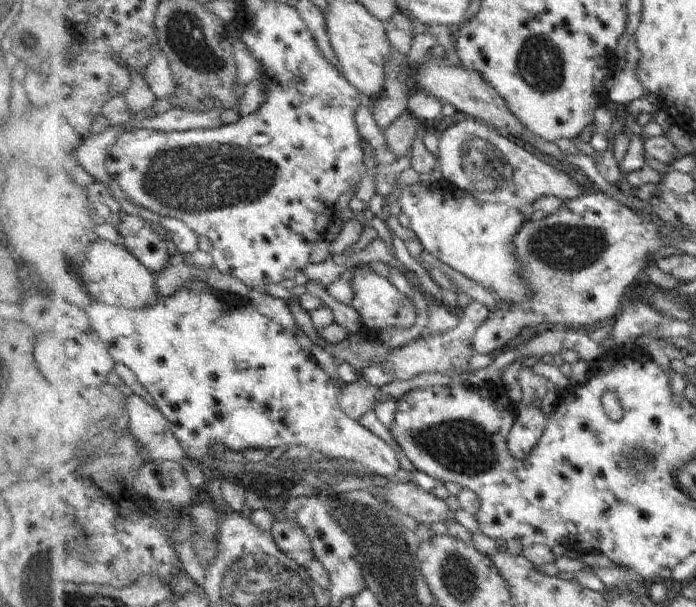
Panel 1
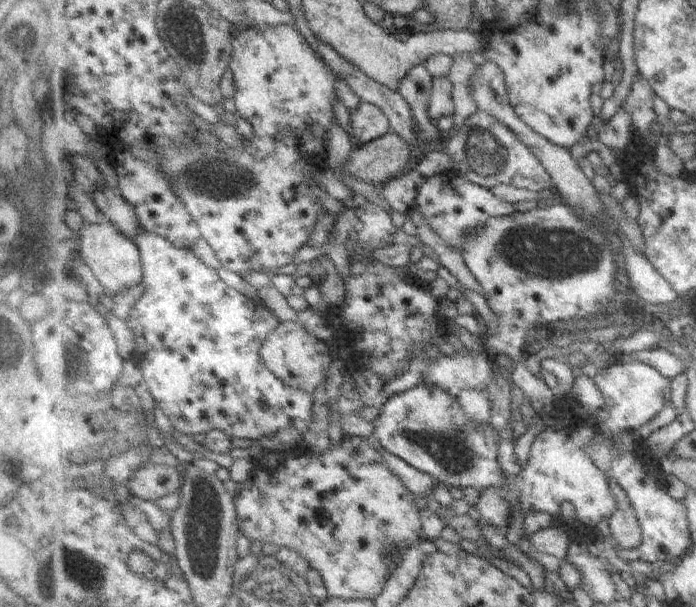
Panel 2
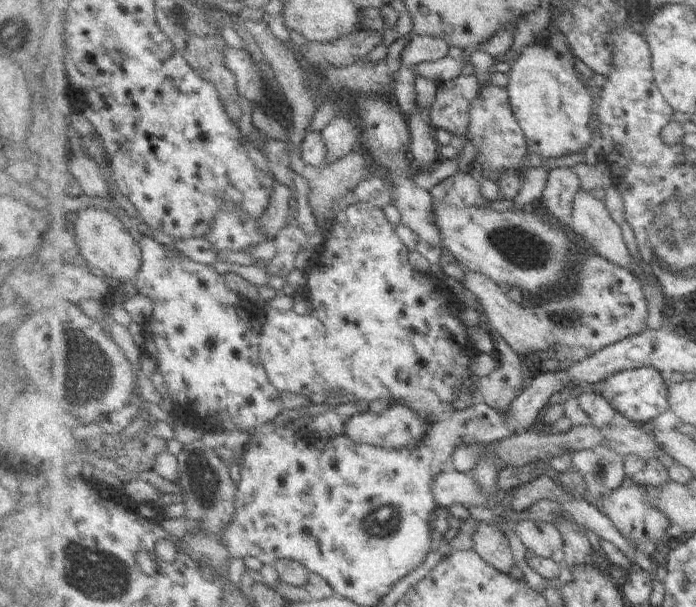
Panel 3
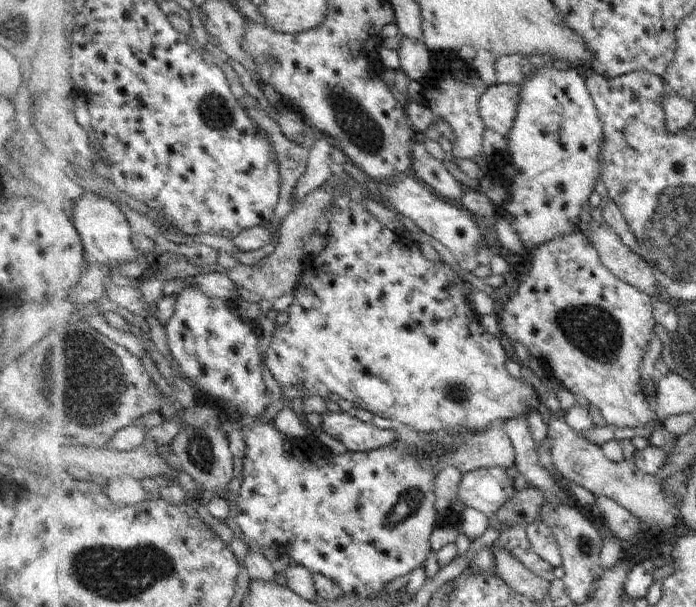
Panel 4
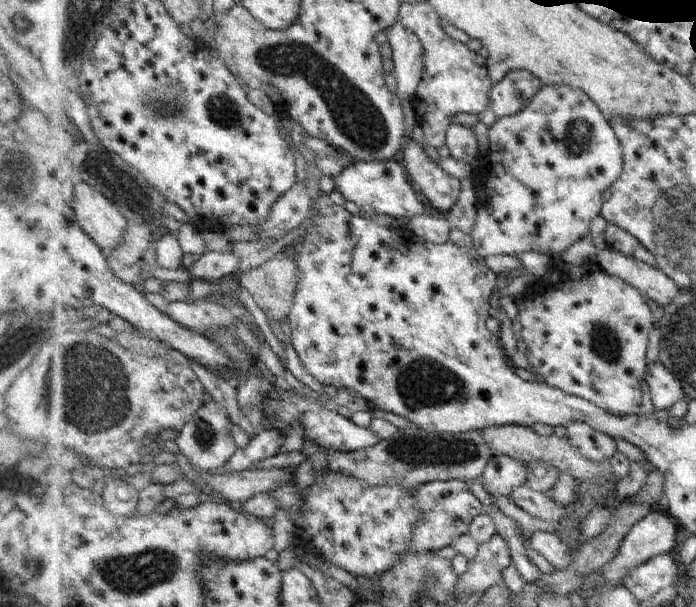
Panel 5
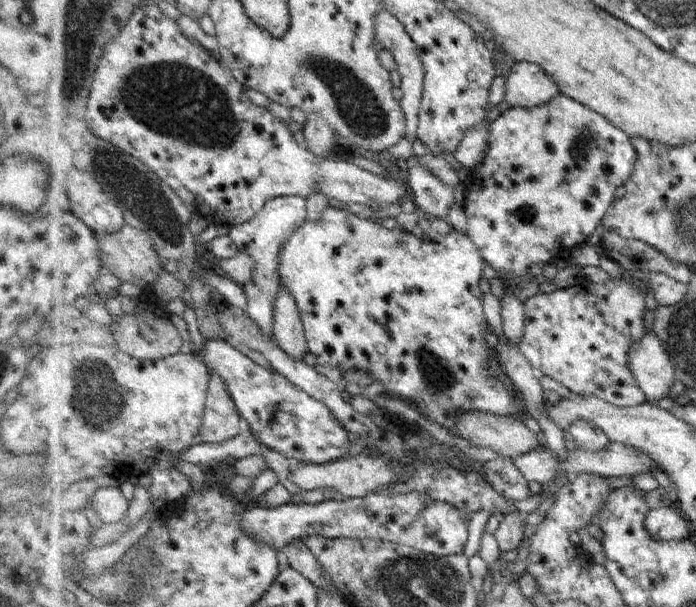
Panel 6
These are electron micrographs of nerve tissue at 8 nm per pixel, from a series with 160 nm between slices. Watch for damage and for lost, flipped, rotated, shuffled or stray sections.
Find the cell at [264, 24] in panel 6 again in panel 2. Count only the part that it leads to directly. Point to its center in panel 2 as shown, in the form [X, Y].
[338, 17]

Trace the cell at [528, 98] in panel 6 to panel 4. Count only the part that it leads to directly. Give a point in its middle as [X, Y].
[499, 106]

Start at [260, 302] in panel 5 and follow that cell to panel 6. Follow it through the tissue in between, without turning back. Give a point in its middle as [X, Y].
[290, 334]

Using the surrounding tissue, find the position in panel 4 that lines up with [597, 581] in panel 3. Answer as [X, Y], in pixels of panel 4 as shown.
[597, 581]

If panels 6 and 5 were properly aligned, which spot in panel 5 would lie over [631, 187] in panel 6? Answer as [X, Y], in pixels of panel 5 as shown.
[631, 187]

